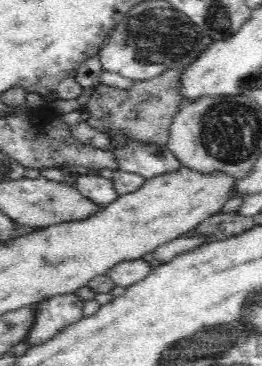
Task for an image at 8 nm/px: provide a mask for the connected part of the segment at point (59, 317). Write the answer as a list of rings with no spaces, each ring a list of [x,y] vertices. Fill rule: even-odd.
[[[77,293],[58,294],[37,303],[33,326],[24,339],[29,346],[47,342],[62,328],[83,318],[84,300]]]

